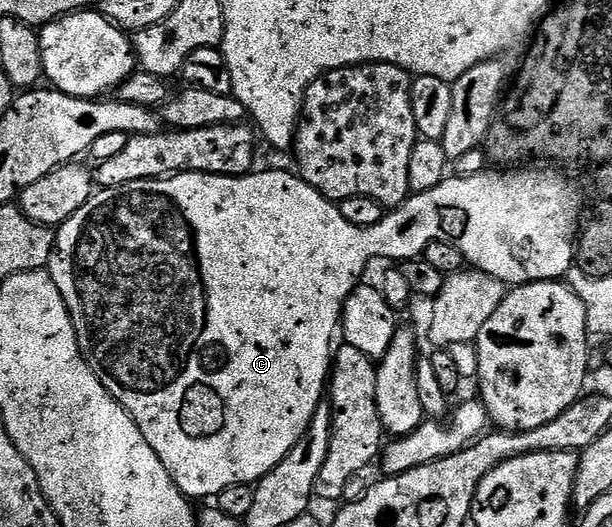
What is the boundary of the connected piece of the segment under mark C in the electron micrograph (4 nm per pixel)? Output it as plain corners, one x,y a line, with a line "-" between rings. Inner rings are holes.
525,166
520,170
493,170
497,172
486,170
474,176
447,178
443,183
431,190
412,193
408,200
402,202
397,208
392,209
378,224
371,226
368,230
363,226
351,226
351,222
347,222
347,218
343,218
340,207
334,201
328,200
319,190
315,190
315,186
311,186
308,182
302,180
300,175
294,174
292,171
289,173
260,172
260,170
254,170
248,176
216,176
210,172
179,172
175,176
167,176
160,180
140,180
139,182
131,182
130,184
120,184
117,188
102,188
94,191
88,202
74,216
69,217
64,224
56,229
53,259
49,261
47,271
53,277
55,286
59,286
59,294
63,294
63,302
71,314
71,322
75,326
75,334
77,335
79,350
83,354
83,358
89,363
91,370
99,378
99,382
103,382
106,390
125,407
127,414
131,414
135,426
139,426
143,438
147,438
147,446
151,446
151,450
155,450
155,454
159,454
159,462
163,462
163,466
167,470
167,474
171,474
175,486
179,486
181,493
190,498
196,498
196,496
215,498
223,490
227,490
236,484
256,485
258,480
262,480
271,470
275,470
275,466
279,466
279,462
283,462
283,458
287,458
287,454
295,446
295,442
299,442
301,435
308,430
309,423
313,421
315,410
323,403
323,397
327,392
327,381
331,375
331,357
335,351
333,335
336,337
339,332
341,307
345,305
349,295
354,292
359,281
364,277
361,275
364,274
365,267
372,262
372,256
377,260
397,260
396,262
404,262
418,259
431,242
451,242
451,246
455,246
459,250
459,254
465,256
466,265
472,266
478,272
485,272
489,276
499,278
507,286
537,284
540,280
560,281
565,273
574,267
575,245
579,239
579,225
583,220
583,212
581,216
581,202
577,194
577,188
575,185
569,184
567,177
560,176
557,173
560,171
536,172
533,168
536,167

